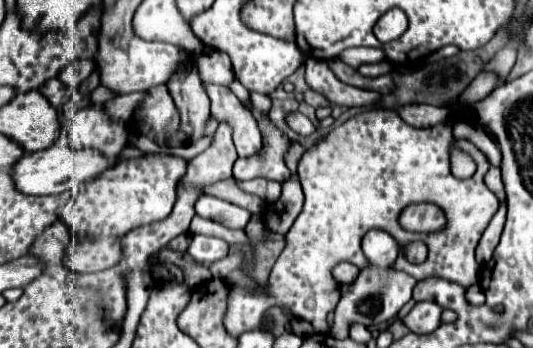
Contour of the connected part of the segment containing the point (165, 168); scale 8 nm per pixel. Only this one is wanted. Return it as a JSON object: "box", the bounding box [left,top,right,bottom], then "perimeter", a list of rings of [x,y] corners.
{"box":[66,153,187,273],"perimeter":[[[168,153],[144,155],[138,159],[118,161],[114,169],[104,171],[100,177],[82,185],[70,227],[74,233],[90,233],[90,243],[78,243],[68,249],[66,265],[78,273],[94,273],[114,267],[122,257],[116,239],[132,227],[148,225],[170,215],[176,201],[176,183],[186,173],[187,160]]]}

